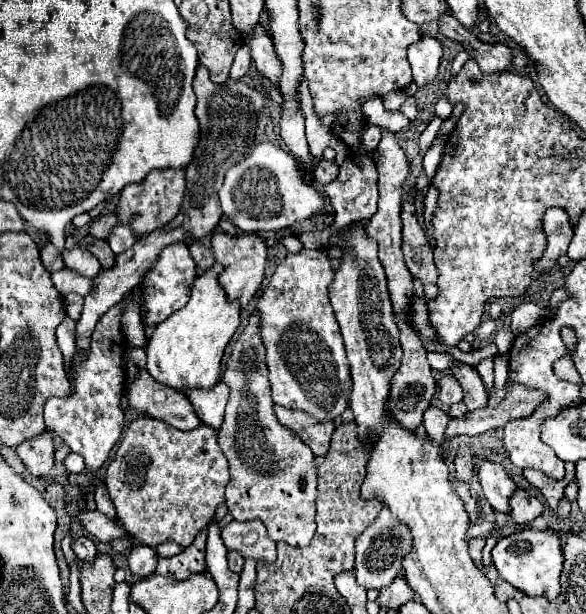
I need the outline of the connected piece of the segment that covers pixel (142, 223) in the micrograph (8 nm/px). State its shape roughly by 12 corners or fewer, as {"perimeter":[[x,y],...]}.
{"perimeter":[[153,170],[121,190],[115,218],[137,240],[177,214],[183,172]]}

